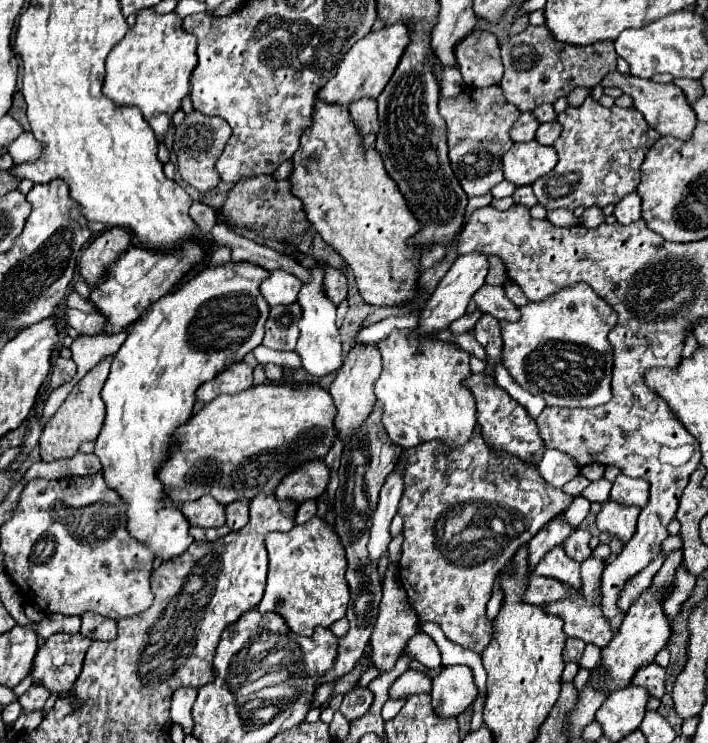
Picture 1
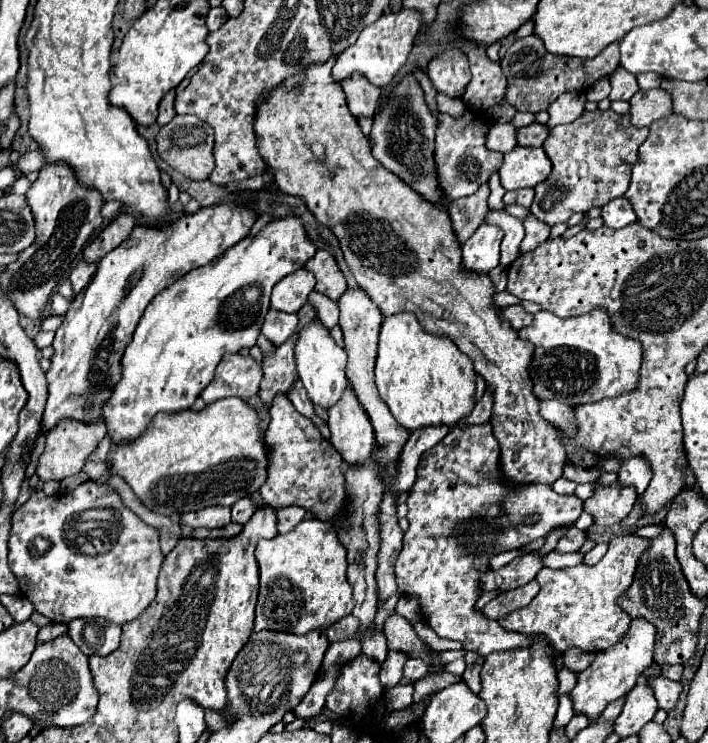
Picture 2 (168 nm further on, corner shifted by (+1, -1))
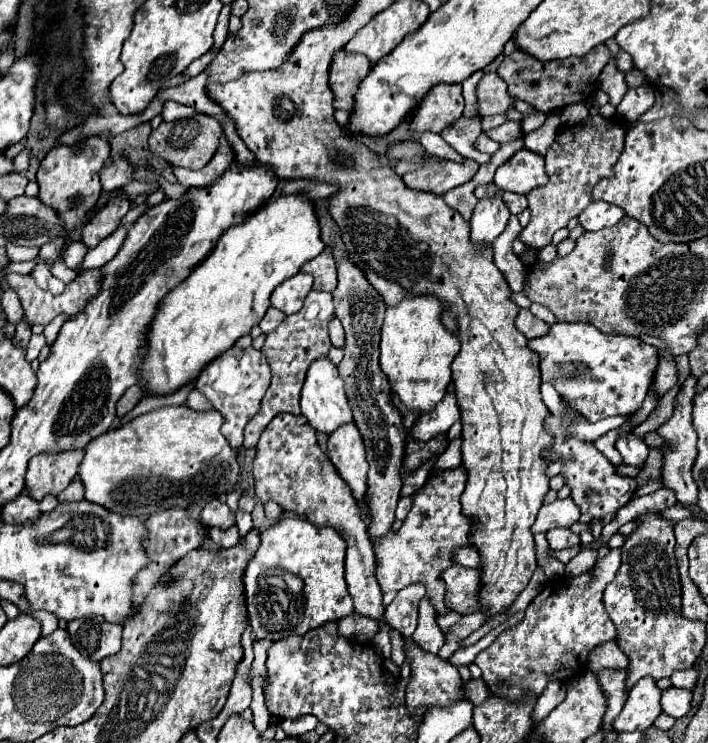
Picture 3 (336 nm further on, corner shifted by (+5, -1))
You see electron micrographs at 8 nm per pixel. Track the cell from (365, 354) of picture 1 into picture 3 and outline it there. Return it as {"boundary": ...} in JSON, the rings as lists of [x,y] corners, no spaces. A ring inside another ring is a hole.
{"boundary":[[[349,421],[347,425],[341,425],[333,433],[329,433],[327,449],[331,463],[337,467],[345,483],[351,487],[353,497],[357,497],[359,505],[363,505],[365,489],[367,489],[365,475],[369,463],[365,459],[365,445],[361,441],[361,433],[357,425]]]}

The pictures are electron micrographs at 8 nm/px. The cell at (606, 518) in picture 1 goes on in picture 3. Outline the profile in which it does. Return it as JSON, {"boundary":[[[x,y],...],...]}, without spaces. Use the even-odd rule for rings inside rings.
{"boundary":[[[549,415],[547,417],[547,427],[551,429],[551,433],[555,437],[555,445],[551,449],[551,459],[557,461],[557,459],[565,457],[565,469],[561,471],[561,475],[565,477],[565,483],[571,487],[571,497],[573,497],[575,505],[581,509],[581,513],[585,513],[593,519],[603,519],[607,515],[617,513],[633,497],[633,493],[637,489],[635,479],[617,475],[615,467],[609,463],[607,457],[603,457],[593,447],[593,443],[585,443],[585,441],[579,441],[575,437],[565,435],[559,427],[557,417]]]}

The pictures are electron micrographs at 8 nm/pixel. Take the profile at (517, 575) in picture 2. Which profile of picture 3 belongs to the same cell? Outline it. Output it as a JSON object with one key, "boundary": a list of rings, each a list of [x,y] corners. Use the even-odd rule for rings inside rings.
{"boundary":[[[453,565],[443,573],[443,581],[447,581],[447,605],[453,611],[463,615],[479,609],[479,591],[483,587],[483,571],[467,569],[463,565]]]}

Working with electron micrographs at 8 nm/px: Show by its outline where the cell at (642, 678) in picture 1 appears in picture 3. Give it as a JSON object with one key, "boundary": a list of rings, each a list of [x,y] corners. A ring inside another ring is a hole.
{"boundary":[[[669,687],[661,693],[661,709],[663,713],[671,715],[671,717],[683,717],[689,711],[689,703],[691,703],[691,691],[687,689],[677,689],[677,687]]]}

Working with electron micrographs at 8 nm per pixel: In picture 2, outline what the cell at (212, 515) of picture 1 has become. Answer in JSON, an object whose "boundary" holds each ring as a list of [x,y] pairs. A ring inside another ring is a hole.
{"boundary":[[[207,507],[201,511],[191,511],[181,515],[181,521],[189,527],[225,527],[231,523],[231,509],[229,507]]]}

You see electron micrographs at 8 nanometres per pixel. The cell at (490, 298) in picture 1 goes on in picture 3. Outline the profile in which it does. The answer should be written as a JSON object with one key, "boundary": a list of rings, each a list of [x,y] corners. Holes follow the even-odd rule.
{"boundary":[[[519,309],[519,315],[517,315],[517,319],[515,319],[515,327],[517,327],[527,339],[531,339],[531,337],[541,337],[541,335],[547,333],[547,329],[549,329],[549,325],[543,323],[541,319],[537,319],[529,309]]]}

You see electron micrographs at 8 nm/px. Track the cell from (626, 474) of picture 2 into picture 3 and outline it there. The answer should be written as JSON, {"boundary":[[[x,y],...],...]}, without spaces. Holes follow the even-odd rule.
{"boundary":[[[627,433],[627,435],[621,435],[617,439],[615,447],[621,453],[623,465],[631,465],[631,467],[639,467],[639,469],[645,465],[647,455],[649,455],[649,447],[645,445],[643,439],[633,437],[631,433]]]}

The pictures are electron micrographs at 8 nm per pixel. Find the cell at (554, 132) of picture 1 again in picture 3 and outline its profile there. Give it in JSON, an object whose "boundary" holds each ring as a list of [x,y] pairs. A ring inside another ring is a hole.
{"boundary":[[[507,121],[507,123],[503,123],[501,127],[487,131],[487,135],[491,135],[491,137],[493,137],[495,141],[499,141],[499,143],[511,143],[511,141],[523,139],[525,133],[523,133],[523,127],[521,127],[519,121]]]}

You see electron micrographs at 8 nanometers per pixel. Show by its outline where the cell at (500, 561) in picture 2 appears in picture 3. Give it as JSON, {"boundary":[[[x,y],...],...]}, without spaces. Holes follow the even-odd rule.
{"boundary":[[[463,547],[455,551],[455,563],[461,563],[467,568],[479,568],[481,565],[481,558],[476,548]]]}

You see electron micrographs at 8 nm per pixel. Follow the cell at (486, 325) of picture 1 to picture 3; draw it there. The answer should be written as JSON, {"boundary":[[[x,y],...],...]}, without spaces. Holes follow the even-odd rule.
{"boundary":[[[461,437],[453,439],[453,441],[447,445],[445,453],[437,459],[435,469],[453,469],[453,467],[457,467],[459,463],[461,463]]]}

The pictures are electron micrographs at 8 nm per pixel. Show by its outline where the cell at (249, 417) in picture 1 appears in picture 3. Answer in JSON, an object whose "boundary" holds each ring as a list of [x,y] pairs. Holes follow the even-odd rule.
{"boundary":[[[181,405],[181,407],[153,409],[145,415],[135,417],[123,427],[103,433],[103,437],[97,437],[85,447],[85,457],[79,467],[87,501],[113,509],[115,513],[141,517],[171,507],[189,509],[199,501],[207,501],[233,491],[239,479],[241,465],[237,449],[233,449],[221,433],[223,421],[225,417],[215,409],[193,411]]]}

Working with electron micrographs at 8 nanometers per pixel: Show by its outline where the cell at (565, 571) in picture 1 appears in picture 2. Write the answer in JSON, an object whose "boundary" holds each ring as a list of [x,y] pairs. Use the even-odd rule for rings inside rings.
{"boundary":[[[621,535],[609,541],[607,553],[593,567],[581,564],[559,571],[543,567],[535,577],[541,585],[541,591],[535,595],[535,599],[527,607],[501,619],[499,625],[503,625],[507,631],[523,635],[541,635],[559,653],[565,653],[571,647],[587,653],[599,653],[617,645],[625,637],[631,617],[623,613],[615,601],[631,585],[637,559],[647,549],[647,545],[649,539]]]}

